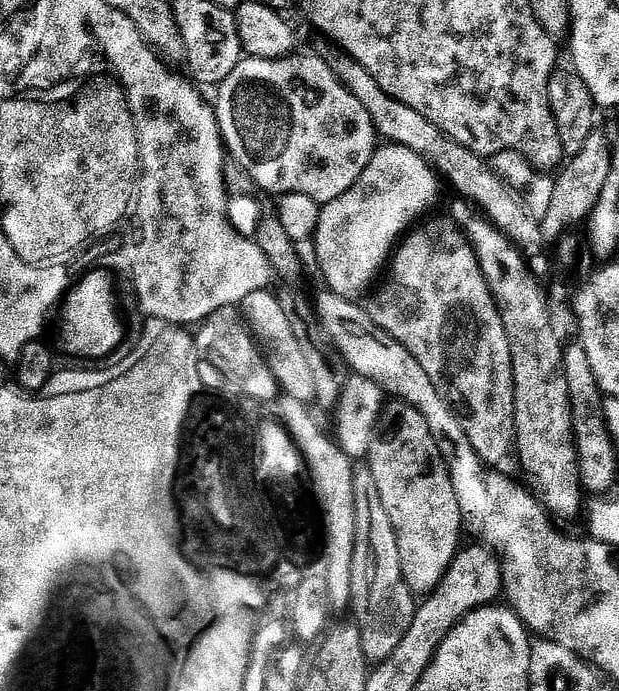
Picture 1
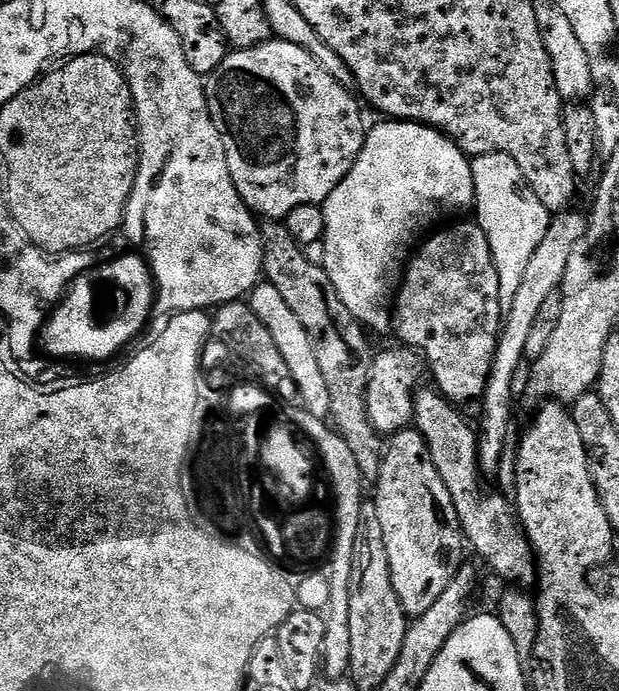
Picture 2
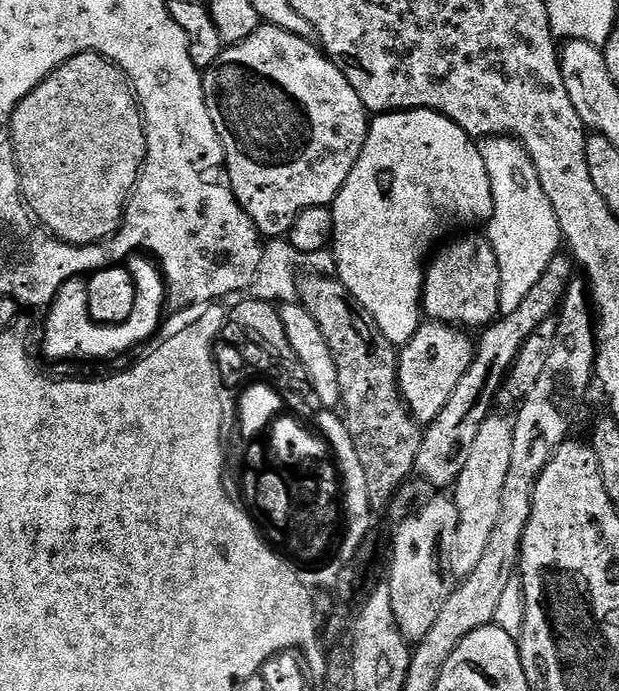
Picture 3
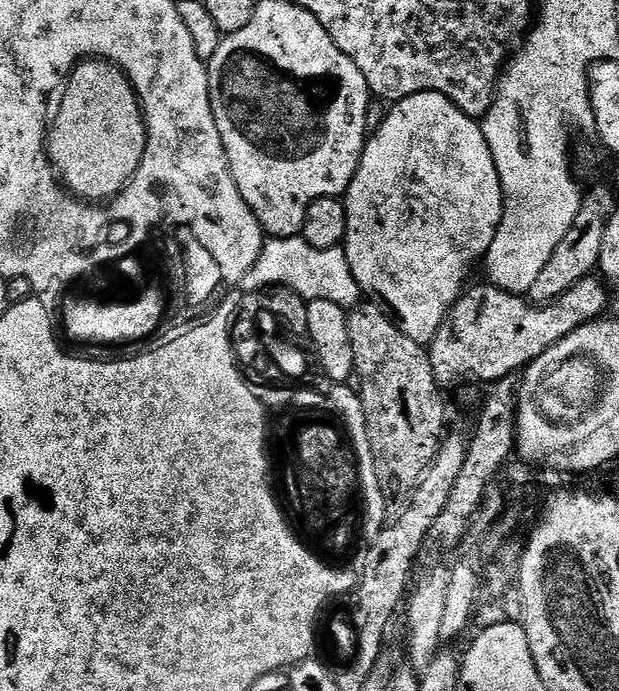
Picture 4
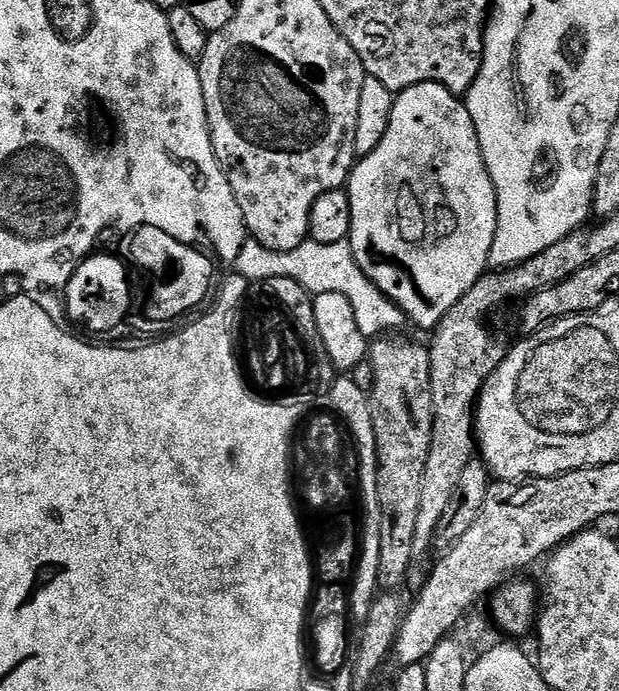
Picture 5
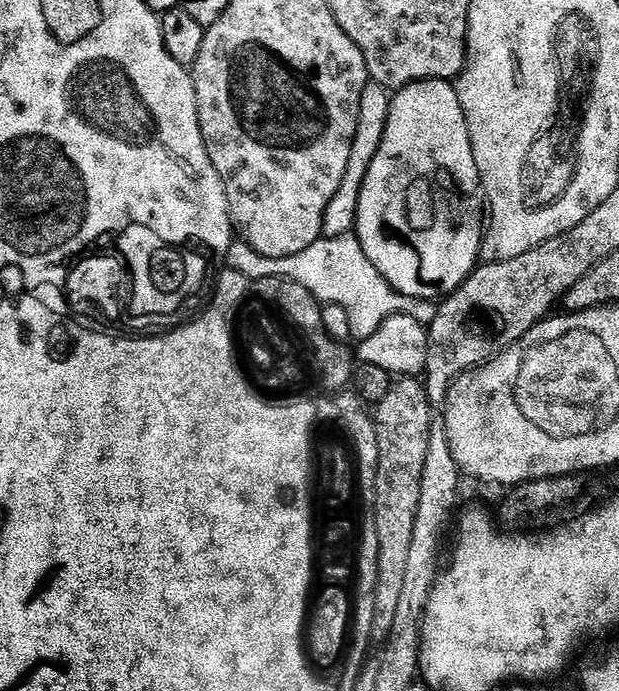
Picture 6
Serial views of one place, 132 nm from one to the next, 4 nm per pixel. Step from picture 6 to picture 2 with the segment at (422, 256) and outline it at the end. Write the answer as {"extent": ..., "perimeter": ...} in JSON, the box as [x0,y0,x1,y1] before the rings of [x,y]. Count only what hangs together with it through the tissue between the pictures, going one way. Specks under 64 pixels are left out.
{"extent":[322,118,476,333],"perimeter":[[[391,118],[383,122],[385,124],[376,124],[373,128],[371,125],[367,129],[354,166],[322,205],[325,216],[322,266],[330,282],[334,282],[334,290],[346,310],[373,333],[384,332],[387,328],[389,331],[394,316],[394,289],[417,247],[416,235],[423,228],[431,229],[439,216],[448,216],[463,208],[471,209],[476,203],[472,160],[452,139],[427,124]]]}

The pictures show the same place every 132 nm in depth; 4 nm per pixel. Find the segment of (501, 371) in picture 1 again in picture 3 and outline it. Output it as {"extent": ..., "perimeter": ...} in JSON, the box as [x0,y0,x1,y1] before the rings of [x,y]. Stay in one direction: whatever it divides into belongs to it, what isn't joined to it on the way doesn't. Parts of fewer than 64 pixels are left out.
{"extent":[423,235,500,330],"perimeter":[[[487,235],[464,236],[438,252],[431,257],[424,273],[423,315],[428,320],[439,320],[441,324],[451,324],[461,330],[487,328],[500,316],[498,254],[494,254]]]}

